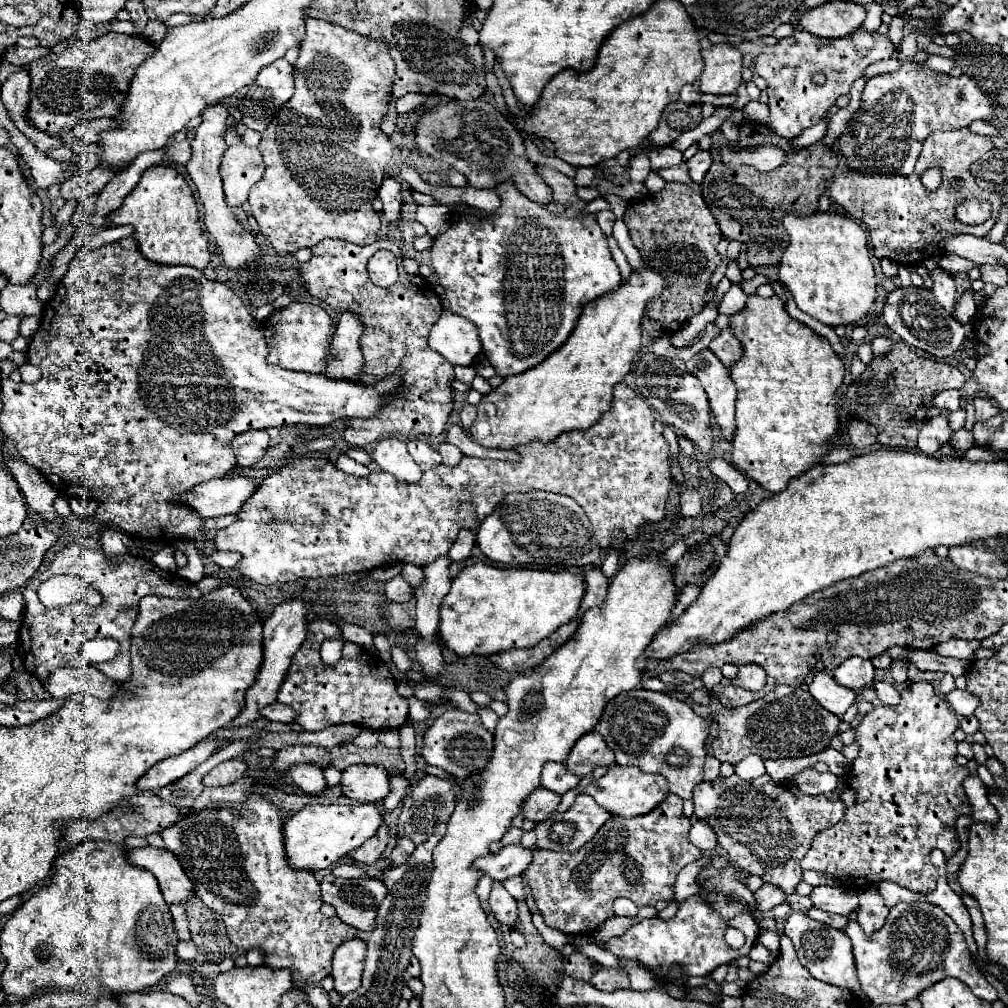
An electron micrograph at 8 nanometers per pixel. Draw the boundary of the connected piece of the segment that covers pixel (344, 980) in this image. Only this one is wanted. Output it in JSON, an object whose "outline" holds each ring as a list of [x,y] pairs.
{"outline":[[[358,937],[344,941],[336,949],[330,975],[334,979],[334,989],[340,995],[346,995],[346,993],[356,991],[360,987],[364,957],[366,957],[366,943]]]}

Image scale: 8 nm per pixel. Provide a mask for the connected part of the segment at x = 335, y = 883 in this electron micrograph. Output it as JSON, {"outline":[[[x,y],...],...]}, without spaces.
{"outline":[[[326,875],[322,877],[320,893],[322,901],[336,909],[342,923],[360,931],[372,931],[376,927],[376,909],[388,891],[380,879],[342,883],[334,875]]]}

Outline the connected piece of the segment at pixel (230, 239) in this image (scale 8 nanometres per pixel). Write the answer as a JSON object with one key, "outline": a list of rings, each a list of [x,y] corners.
{"outline":[[[222,103],[212,105],[202,113],[202,125],[194,133],[192,159],[186,165],[186,169],[188,169],[188,175],[192,177],[192,181],[194,181],[196,189],[198,189],[202,205],[204,205],[204,225],[208,229],[208,233],[214,237],[216,245],[222,249],[226,267],[228,269],[242,269],[242,267],[248,267],[248,263],[260,260],[263,256],[263,251],[256,244],[254,235],[248,229],[244,229],[244,225],[240,225],[236,221],[234,213],[230,211],[230,207],[228,207],[228,203],[224,199],[222,179],[220,179],[218,167],[220,167],[222,155],[226,151],[226,143],[224,143],[224,137],[222,137],[224,129],[226,129],[226,117],[228,117],[228,111],[226,111],[226,107]]]}

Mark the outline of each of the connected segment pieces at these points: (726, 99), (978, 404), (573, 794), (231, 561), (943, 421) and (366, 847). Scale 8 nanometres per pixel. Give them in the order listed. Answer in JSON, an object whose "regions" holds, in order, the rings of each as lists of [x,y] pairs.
{"regions":[[[[702,95],[702,103],[712,103],[716,107],[730,107],[734,105],[736,95]]],[[[980,395],[974,397],[974,409],[976,409],[976,419],[978,421],[986,421],[986,419],[998,415],[998,407],[990,399],[980,397]]],[[[572,789],[562,795],[560,805],[556,809],[555,813],[550,816],[550,818],[553,818],[558,813],[563,813],[568,810],[575,801],[578,794],[579,792],[577,791],[577,789]]],[[[214,551],[210,555],[210,559],[220,567],[236,567],[236,563],[240,561],[240,555],[238,553],[228,553],[228,551]]],[[[932,417],[928,419],[918,435],[918,449],[926,455],[934,455],[952,435],[954,431],[948,425],[948,417]]],[[[382,823],[380,829],[376,831],[376,835],[370,837],[364,845],[360,845],[360,849],[354,849],[354,851],[350,853],[350,857],[352,857],[354,861],[360,861],[360,863],[374,863],[374,861],[382,855],[382,851],[386,849],[388,837],[390,837],[388,825]]]]}

